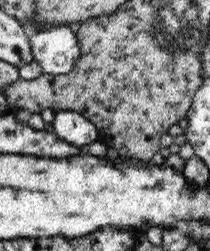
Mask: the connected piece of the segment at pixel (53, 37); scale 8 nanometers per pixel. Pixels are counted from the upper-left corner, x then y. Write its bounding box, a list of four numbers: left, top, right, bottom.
[29,25,81,75]

